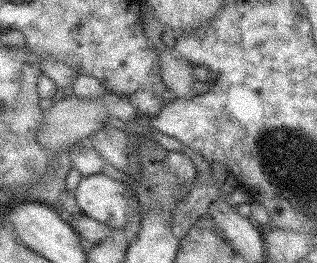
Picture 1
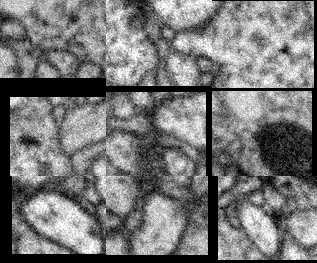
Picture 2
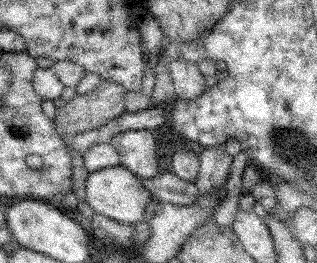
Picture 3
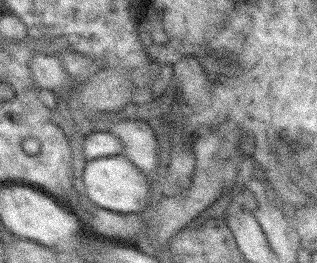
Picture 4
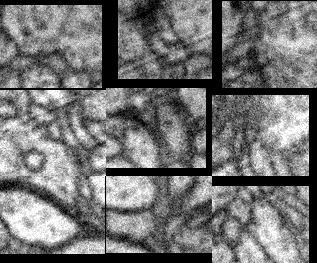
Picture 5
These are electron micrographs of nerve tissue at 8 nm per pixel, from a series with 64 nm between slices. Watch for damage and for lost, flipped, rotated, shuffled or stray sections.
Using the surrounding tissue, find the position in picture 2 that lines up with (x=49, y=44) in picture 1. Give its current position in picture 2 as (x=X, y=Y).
(x=49, y=32)

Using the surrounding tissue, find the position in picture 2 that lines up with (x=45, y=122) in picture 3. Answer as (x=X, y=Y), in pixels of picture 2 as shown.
(x=55, y=131)

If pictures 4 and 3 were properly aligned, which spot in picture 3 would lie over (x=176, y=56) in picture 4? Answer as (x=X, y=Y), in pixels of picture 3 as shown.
(x=174, y=63)

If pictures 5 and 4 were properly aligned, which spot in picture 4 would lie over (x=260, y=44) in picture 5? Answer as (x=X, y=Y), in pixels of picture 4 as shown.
(x=252, y=41)

